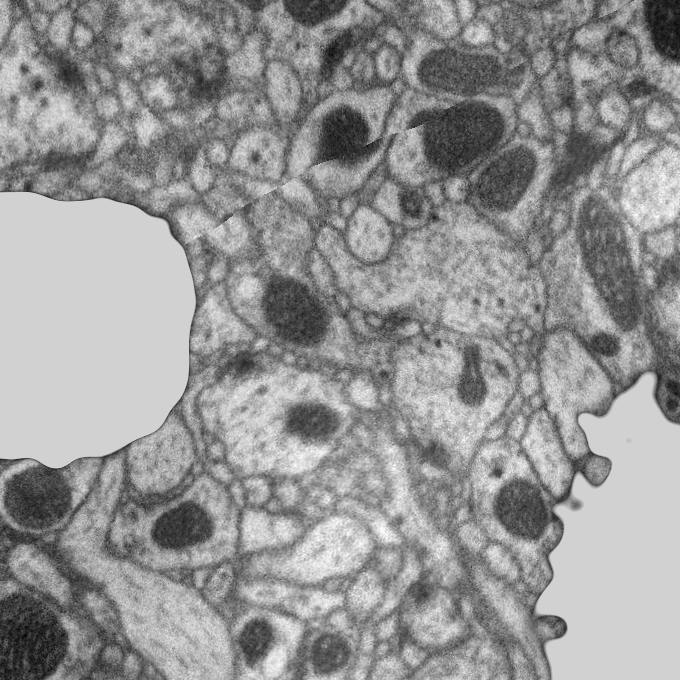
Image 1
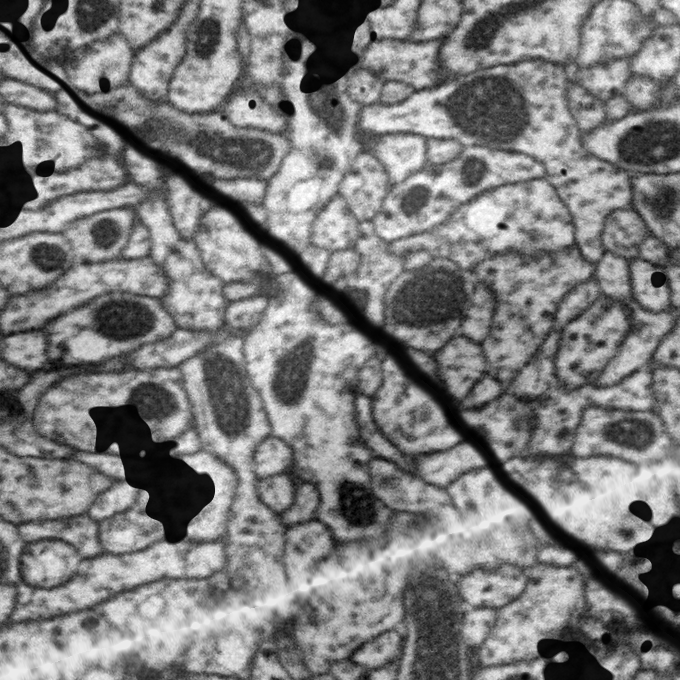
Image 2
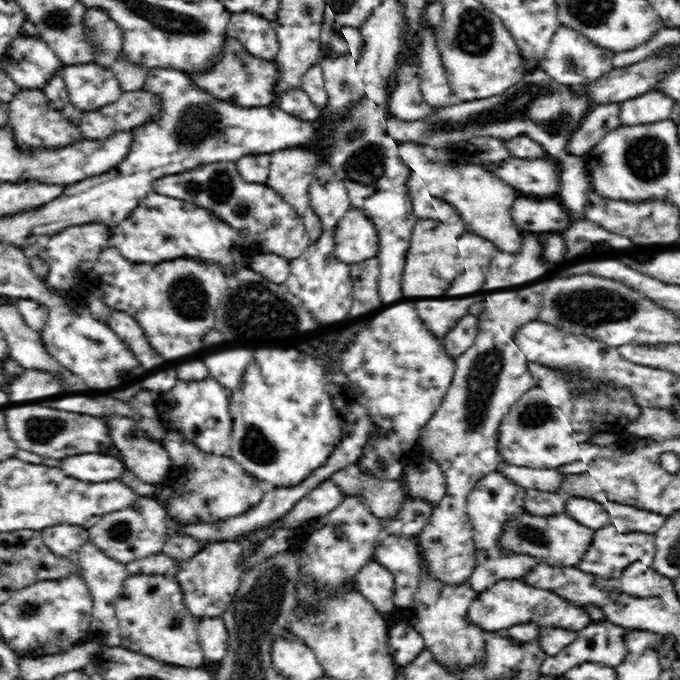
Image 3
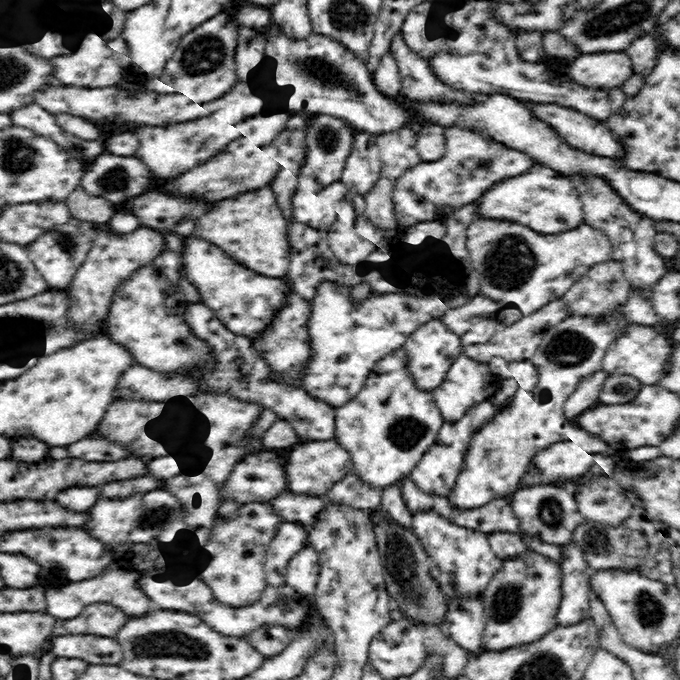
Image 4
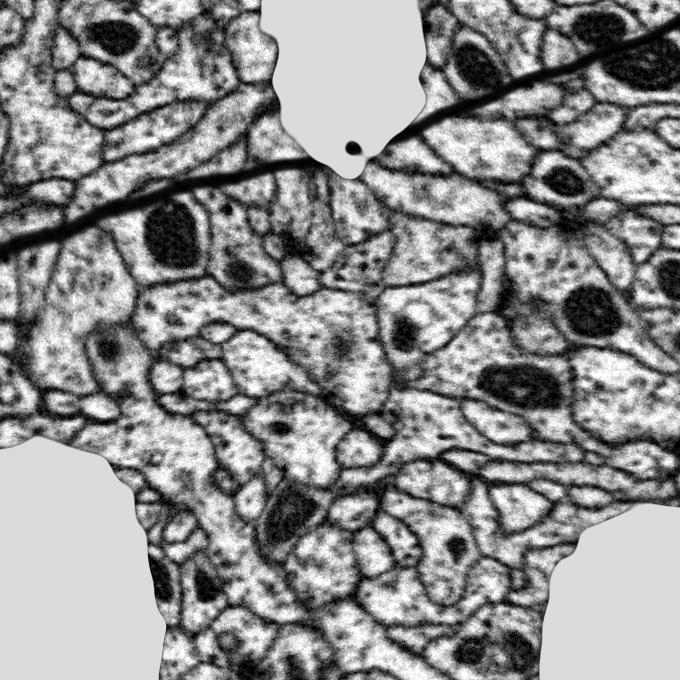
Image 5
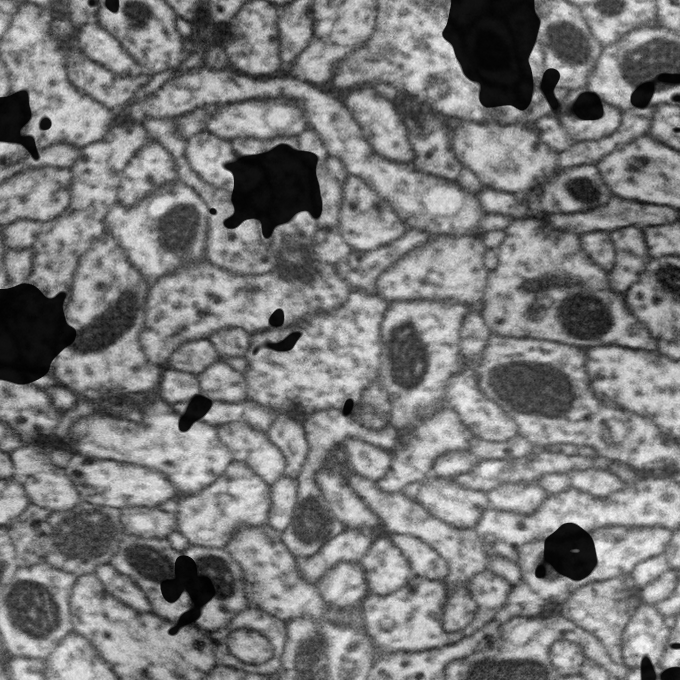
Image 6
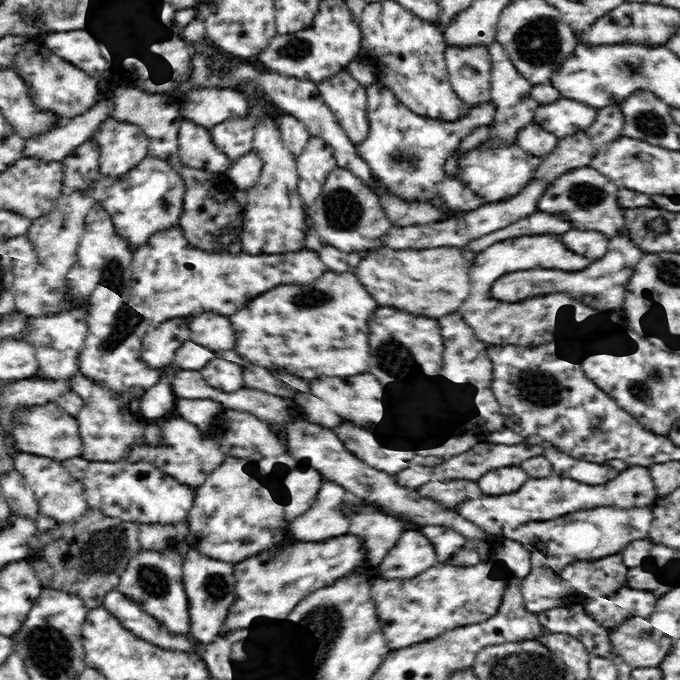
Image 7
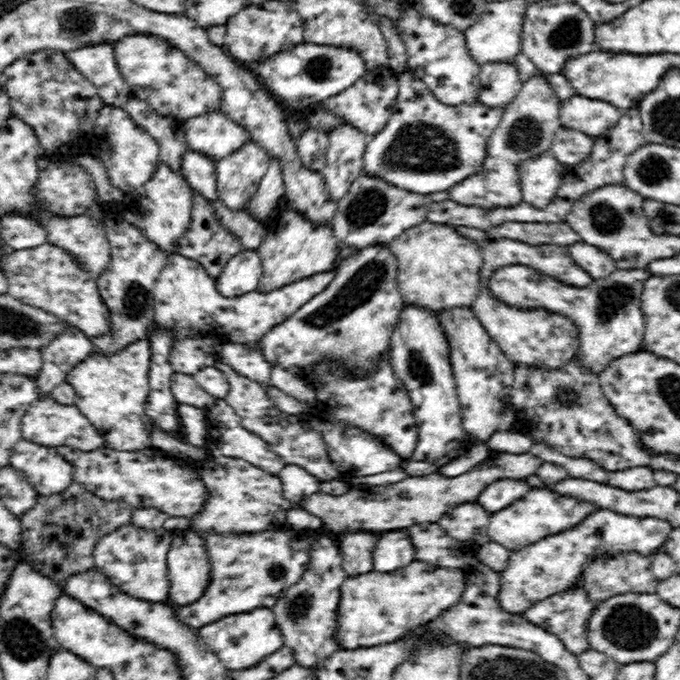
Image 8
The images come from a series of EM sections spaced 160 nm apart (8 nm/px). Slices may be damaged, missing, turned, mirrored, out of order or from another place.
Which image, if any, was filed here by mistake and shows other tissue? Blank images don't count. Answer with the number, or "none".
1

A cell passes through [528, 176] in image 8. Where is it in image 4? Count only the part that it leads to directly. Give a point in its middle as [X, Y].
[168, 151]

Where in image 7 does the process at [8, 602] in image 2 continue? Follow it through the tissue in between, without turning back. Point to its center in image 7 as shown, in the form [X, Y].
[675, 612]

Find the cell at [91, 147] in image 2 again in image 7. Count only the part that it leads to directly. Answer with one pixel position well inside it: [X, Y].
[652, 170]

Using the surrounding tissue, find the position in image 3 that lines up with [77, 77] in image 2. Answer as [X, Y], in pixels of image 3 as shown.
[598, 69]

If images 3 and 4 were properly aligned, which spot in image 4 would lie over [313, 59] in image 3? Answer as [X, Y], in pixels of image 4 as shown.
[376, 38]

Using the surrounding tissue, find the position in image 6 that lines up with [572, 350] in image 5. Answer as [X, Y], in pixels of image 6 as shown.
[566, 348]

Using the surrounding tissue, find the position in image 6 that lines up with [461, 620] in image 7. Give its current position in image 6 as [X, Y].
[441, 632]

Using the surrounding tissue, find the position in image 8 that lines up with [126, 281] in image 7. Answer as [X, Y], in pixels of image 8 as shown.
[146, 305]

